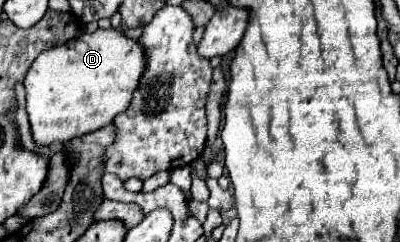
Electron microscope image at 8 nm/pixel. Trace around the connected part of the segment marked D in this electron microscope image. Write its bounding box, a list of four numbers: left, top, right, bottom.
[23,29,145,147]

